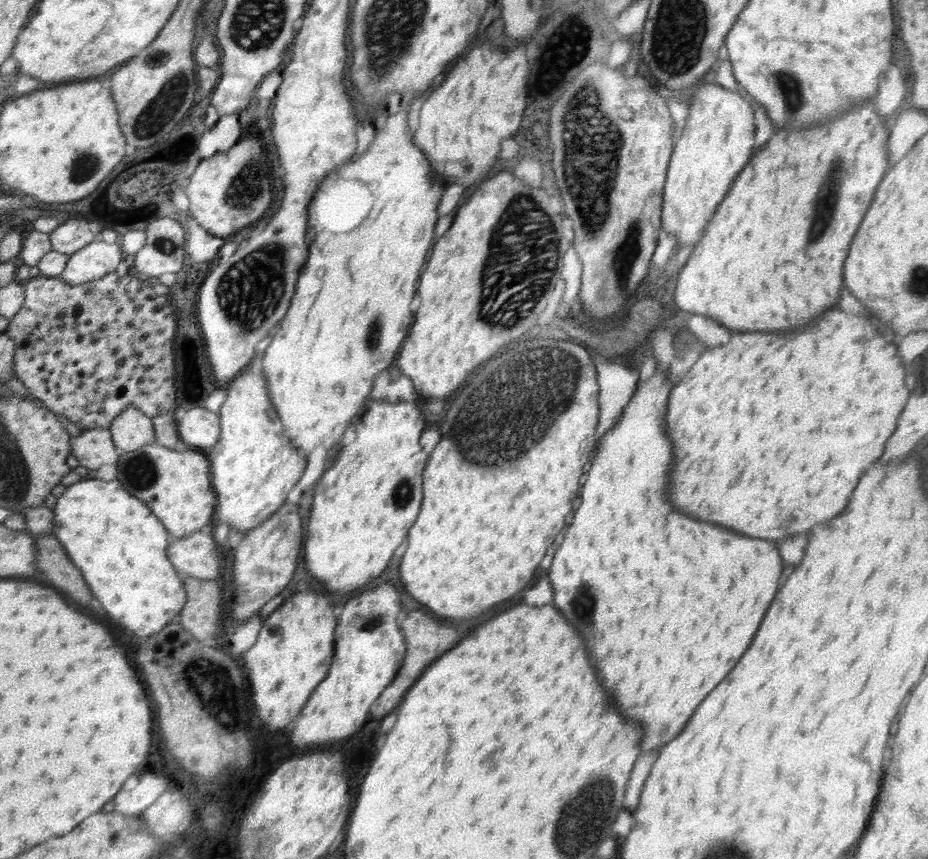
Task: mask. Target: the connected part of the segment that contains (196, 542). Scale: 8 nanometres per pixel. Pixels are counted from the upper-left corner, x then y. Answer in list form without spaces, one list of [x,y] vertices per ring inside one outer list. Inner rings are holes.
[[[211,523],[198,532],[192,532],[186,538],[171,538],[166,555],[168,555],[168,560],[182,577],[190,576],[190,578],[200,580],[221,581],[220,568],[222,568],[225,551],[220,548],[217,549],[213,529],[214,525]]]

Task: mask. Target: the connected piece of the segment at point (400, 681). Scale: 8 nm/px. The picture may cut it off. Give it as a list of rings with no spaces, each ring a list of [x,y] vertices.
[[[422,610],[410,612],[407,618],[400,624],[400,631],[402,631],[402,635],[406,639],[406,654],[403,665],[399,668],[396,676],[394,676],[394,680],[382,691],[382,694],[378,696],[374,704],[370,707],[368,718],[372,716],[376,720],[382,720],[386,714],[396,712],[396,706],[399,706],[403,702],[403,697],[413,686],[414,682],[420,678],[421,674],[428,667],[428,664],[431,665],[444,652],[448,652],[450,648],[454,648],[456,642],[460,640],[458,628],[446,626],[444,622],[432,618],[430,614],[426,614]]]

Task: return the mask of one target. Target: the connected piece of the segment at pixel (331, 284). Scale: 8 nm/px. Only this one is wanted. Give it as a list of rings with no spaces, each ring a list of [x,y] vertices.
[[[398,110],[397,113],[392,113],[390,116],[387,116],[385,120],[385,127],[383,129],[376,129],[374,135],[374,141],[370,143],[368,149],[362,153],[362,155],[358,155],[358,159],[352,158],[352,160],[348,161],[348,163],[344,163],[344,165],[340,165],[334,169],[334,171],[330,171],[330,174],[326,176],[326,180],[322,180],[322,186],[318,185],[318,190],[314,193],[314,197],[312,197],[312,201],[310,201],[310,206],[308,206],[308,224],[306,232],[306,239],[309,243],[309,253],[308,258],[306,259],[306,264],[302,268],[302,272],[300,272],[300,276],[298,276],[298,282],[296,282],[296,294],[292,296],[292,304],[290,304],[290,308],[288,308],[288,312],[286,312],[286,316],[282,318],[282,322],[280,322],[280,326],[276,328],[276,333],[273,337],[270,345],[264,350],[263,360],[262,360],[262,373],[266,375],[266,387],[268,387],[268,396],[270,397],[270,401],[274,407],[276,407],[276,411],[278,417],[280,417],[280,421],[284,426],[285,433],[290,438],[290,441],[294,444],[295,448],[300,451],[300,455],[306,458],[306,462],[308,462],[308,456],[314,450],[314,448],[320,444],[324,444],[324,449],[330,450],[334,445],[336,445],[337,441],[340,442],[342,440],[342,436],[345,430],[348,427],[350,422],[354,422],[354,420],[358,420],[360,416],[364,414],[366,410],[366,401],[368,401],[370,388],[374,386],[374,376],[378,375],[380,371],[384,371],[388,368],[393,368],[393,362],[396,362],[397,355],[399,354],[399,350],[402,346],[402,340],[404,340],[408,333],[410,332],[410,327],[413,323],[413,312],[411,310],[411,302],[414,298],[414,294],[416,294],[416,290],[414,288],[414,284],[416,284],[416,280],[418,280],[420,274],[419,270],[422,268],[422,264],[426,262],[428,252],[430,251],[430,246],[432,246],[432,242],[434,242],[434,230],[436,230],[436,224],[438,220],[438,202],[440,202],[440,196],[444,194],[444,191],[447,189],[446,179],[438,175],[438,173],[434,173],[432,171],[432,165],[430,165],[430,160],[426,157],[426,153],[422,151],[422,149],[418,148],[413,143],[413,138],[410,136],[410,129],[408,129],[408,121],[406,118],[407,113]]]

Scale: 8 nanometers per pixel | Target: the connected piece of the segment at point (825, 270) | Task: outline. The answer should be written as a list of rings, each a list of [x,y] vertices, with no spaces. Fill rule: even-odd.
[[[866,98],[862,104],[852,108],[850,112],[838,116],[832,122],[826,122],[822,126],[814,126],[808,130],[794,132],[794,129],[776,129],[772,133],[768,142],[766,142],[758,151],[754,151],[750,161],[742,167],[738,173],[738,178],[734,179],[730,191],[718,205],[714,215],[704,227],[704,235],[700,241],[693,246],[690,257],[686,265],[680,269],[674,294],[674,302],[677,304],[678,313],[689,315],[698,313],[699,315],[708,316],[718,322],[722,322],[728,328],[734,330],[796,330],[804,324],[808,324],[814,316],[822,314],[826,308],[838,302],[838,290],[842,282],[842,264],[846,260],[850,243],[866,215],[868,207],[874,200],[876,189],[885,174],[888,167],[888,138],[890,131],[886,127],[886,119],[878,115],[874,110],[874,98]]]

